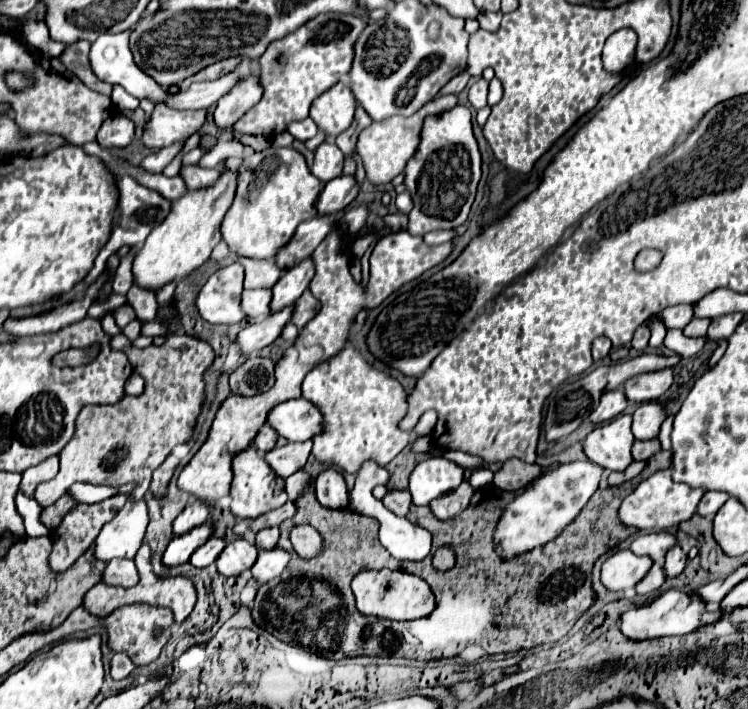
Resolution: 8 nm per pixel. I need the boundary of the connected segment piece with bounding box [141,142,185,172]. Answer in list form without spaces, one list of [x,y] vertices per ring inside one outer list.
[[[175,142],[175,144],[167,146],[167,148],[157,150],[155,154],[149,154],[149,156],[141,162],[141,166],[143,166],[145,170],[151,170],[151,172],[161,172],[161,170],[183,150],[183,144],[185,144],[185,142]]]

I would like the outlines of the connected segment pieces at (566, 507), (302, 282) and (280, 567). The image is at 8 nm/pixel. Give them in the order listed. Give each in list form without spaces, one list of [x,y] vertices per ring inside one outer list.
[[[569,462],[559,464],[553,470],[543,470],[543,474],[533,480],[521,494],[509,502],[495,526],[493,546],[499,550],[501,560],[513,560],[539,546],[553,542],[583,510],[587,500],[593,496],[601,482],[603,468],[593,462]]]
[[[305,258],[291,270],[285,270],[285,274],[273,286],[271,312],[281,310],[283,306],[293,306],[299,300],[299,296],[309,288],[313,276],[315,276],[315,264],[311,258]]]
[[[279,546],[271,548],[271,550],[259,550],[259,558],[257,558],[255,566],[251,568],[253,578],[259,582],[269,582],[271,578],[279,576],[285,570],[289,560],[291,560],[289,552],[285,552]]]

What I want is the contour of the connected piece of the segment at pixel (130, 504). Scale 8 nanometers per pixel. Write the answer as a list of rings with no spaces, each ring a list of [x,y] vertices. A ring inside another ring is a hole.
[[[127,500],[119,514],[103,526],[95,540],[95,556],[103,562],[133,558],[145,536],[149,516],[145,500]]]

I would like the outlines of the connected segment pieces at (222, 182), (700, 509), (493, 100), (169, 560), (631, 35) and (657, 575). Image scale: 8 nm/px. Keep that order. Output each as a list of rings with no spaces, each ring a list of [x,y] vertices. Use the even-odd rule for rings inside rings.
[[[221,168],[221,176],[209,188],[187,190],[181,198],[171,202],[171,210],[167,218],[151,230],[143,248],[137,252],[133,262],[135,284],[147,290],[157,290],[159,286],[179,278],[185,278],[195,268],[199,268],[205,260],[209,260],[211,250],[221,240],[221,222],[227,214],[227,208],[233,202],[237,188],[237,170],[235,168]]]
[[[705,492],[699,506],[697,506],[697,514],[703,518],[711,518],[717,514],[717,510],[727,502],[727,494],[719,494],[719,492]]]
[[[493,78],[493,80],[489,82],[489,96],[487,96],[487,106],[493,106],[493,104],[497,104],[497,102],[501,100],[501,96],[503,96],[501,82],[499,82],[497,78]]]
[[[205,522],[201,526],[195,526],[193,530],[189,530],[187,534],[183,536],[175,536],[171,540],[171,544],[167,546],[163,558],[165,558],[165,564],[167,566],[177,566],[177,564],[185,564],[189,562],[191,554],[203,546],[209,538],[213,536],[213,524],[211,522]]]
[[[631,28],[617,30],[605,42],[603,64],[609,72],[621,72],[633,64],[633,52],[637,46],[637,34]]]
[[[653,564],[651,570],[645,574],[645,578],[637,584],[637,592],[639,594],[649,594],[649,592],[655,592],[661,588],[661,584],[665,582],[665,574],[663,574],[663,568]]]

